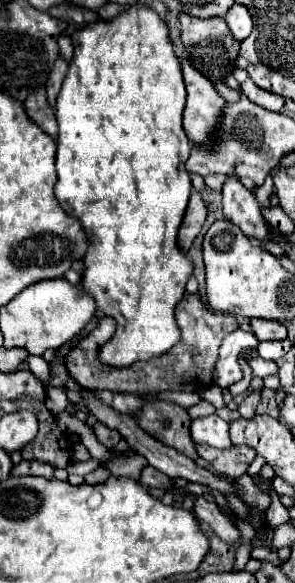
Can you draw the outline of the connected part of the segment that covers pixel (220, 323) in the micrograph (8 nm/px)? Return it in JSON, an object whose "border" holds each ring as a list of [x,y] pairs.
{"border":[[[185,293],[183,299],[175,307],[175,319],[181,329],[181,341],[169,349],[165,355],[149,359],[149,361],[137,361],[129,367],[111,367],[105,365],[99,359],[99,349],[105,345],[115,331],[115,321],[113,317],[103,317],[99,325],[85,335],[83,339],[77,341],[75,347],[65,357],[67,371],[75,377],[75,381],[83,389],[107,389],[113,393],[131,393],[131,395],[141,395],[141,393],[163,393],[163,391],[189,391],[189,393],[199,393],[213,385],[213,371],[219,359],[219,347],[221,341],[227,333],[233,333],[239,329],[239,323],[235,321],[233,315],[223,315],[215,313],[209,307],[205,307],[199,299],[199,295]]]}

